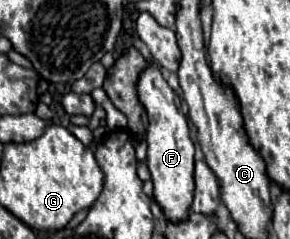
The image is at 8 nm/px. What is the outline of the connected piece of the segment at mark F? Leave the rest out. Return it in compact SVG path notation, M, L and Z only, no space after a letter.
M149 60L149 66L141 72L137 82L137 94L141 104L147 110L149 126L147 126L147 166L151 172L151 180L155 184L155 200L161 204L167 220L185 220L189 206L193 202L193 156L195 144L189 134L187 116L181 112L181 98L167 84L155 60Z

